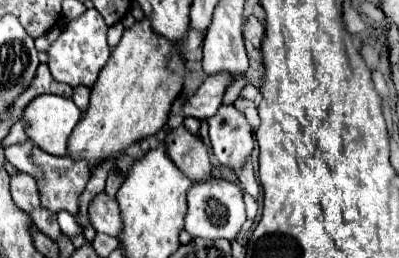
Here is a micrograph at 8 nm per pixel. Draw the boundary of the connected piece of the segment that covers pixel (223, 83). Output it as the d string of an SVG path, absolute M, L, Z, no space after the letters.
M221 72L221 74L213 74L209 76L201 86L199 90L183 104L181 108L181 114L187 118L197 118L197 120L203 120L203 118L211 118L217 108L221 106L221 98L223 98L223 92L225 88L231 84L231 74L227 72Z

